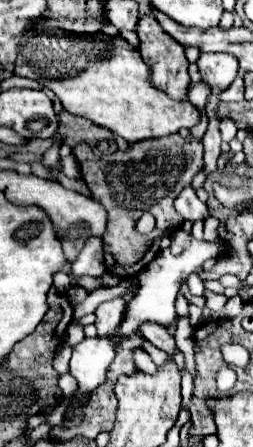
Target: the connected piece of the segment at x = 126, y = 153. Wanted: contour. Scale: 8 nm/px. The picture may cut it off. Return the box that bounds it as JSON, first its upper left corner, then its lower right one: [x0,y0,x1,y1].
[72,134,204,276]

